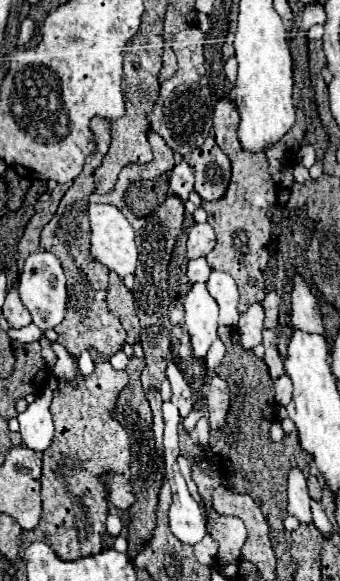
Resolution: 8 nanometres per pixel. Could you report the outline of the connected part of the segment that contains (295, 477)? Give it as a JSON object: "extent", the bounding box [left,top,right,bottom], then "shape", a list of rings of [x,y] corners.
{"extent":[288,466,312,524],"shape":[[[296,466],[288,474],[288,514],[298,518],[304,524],[312,524],[310,518],[310,496],[306,488],[306,478],[302,470]]]}

